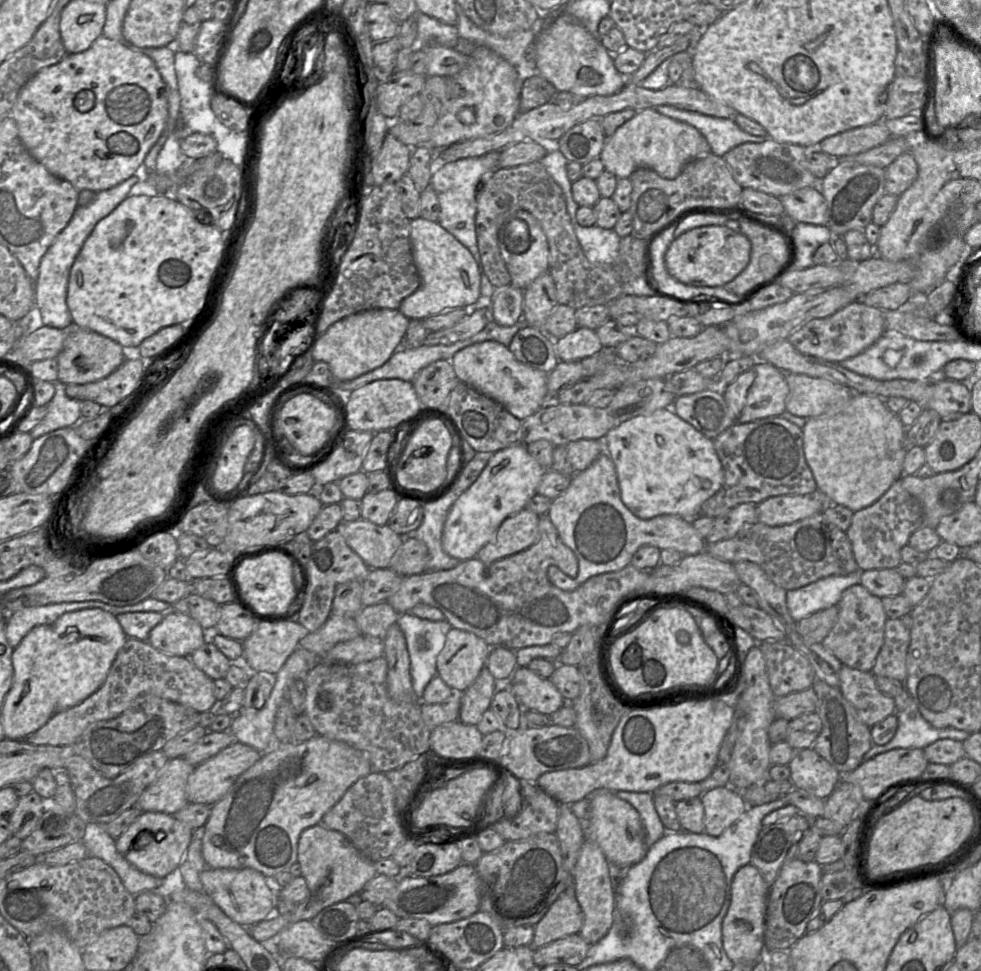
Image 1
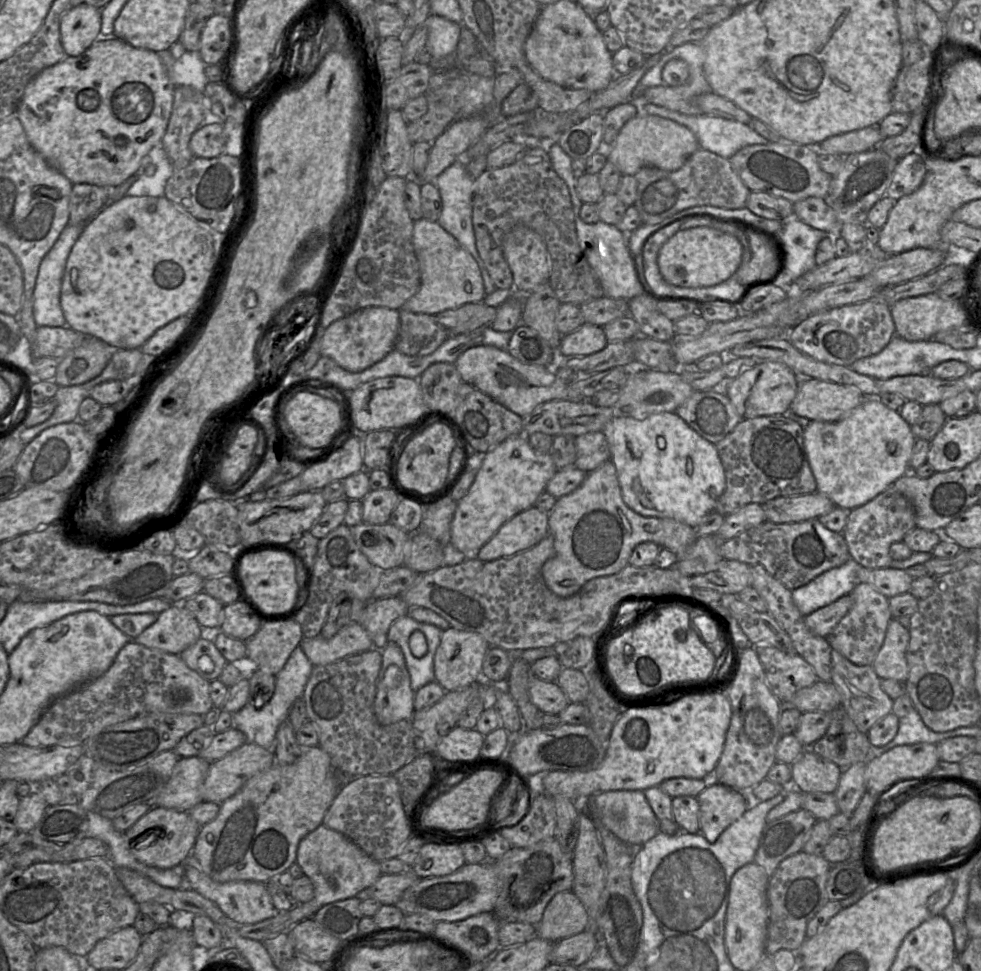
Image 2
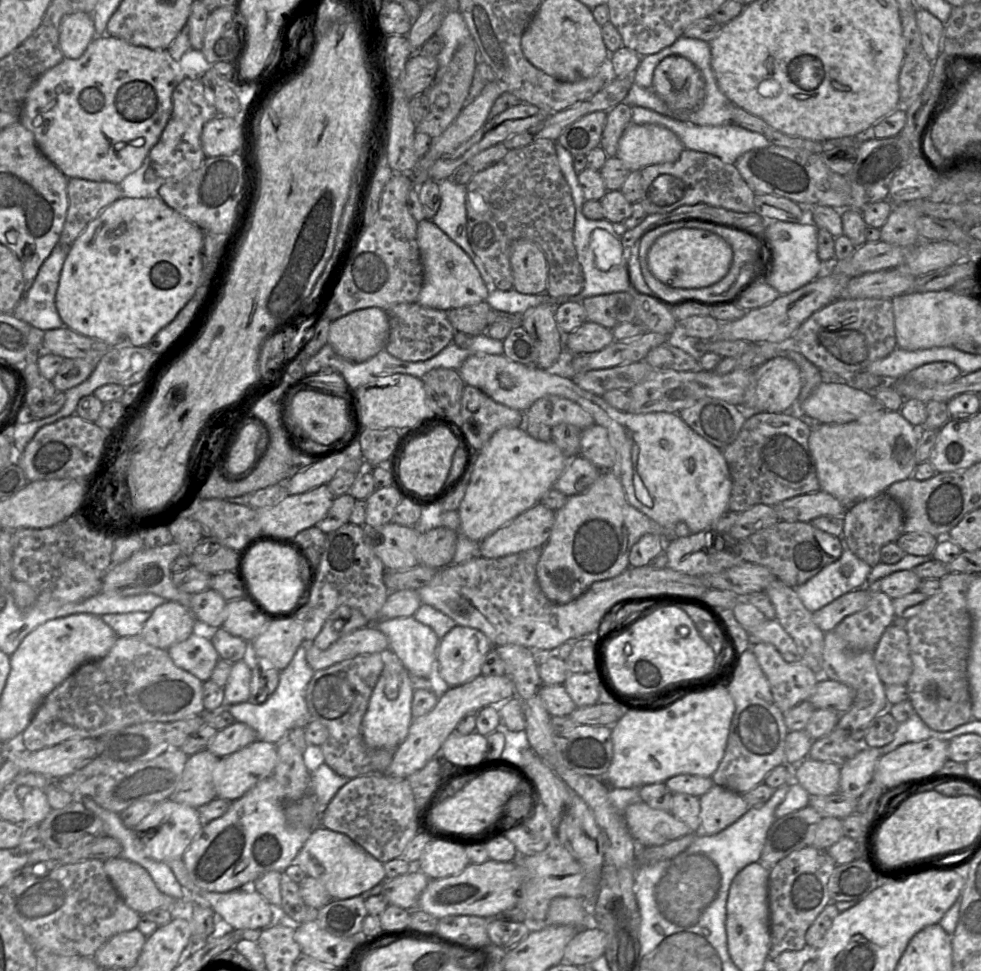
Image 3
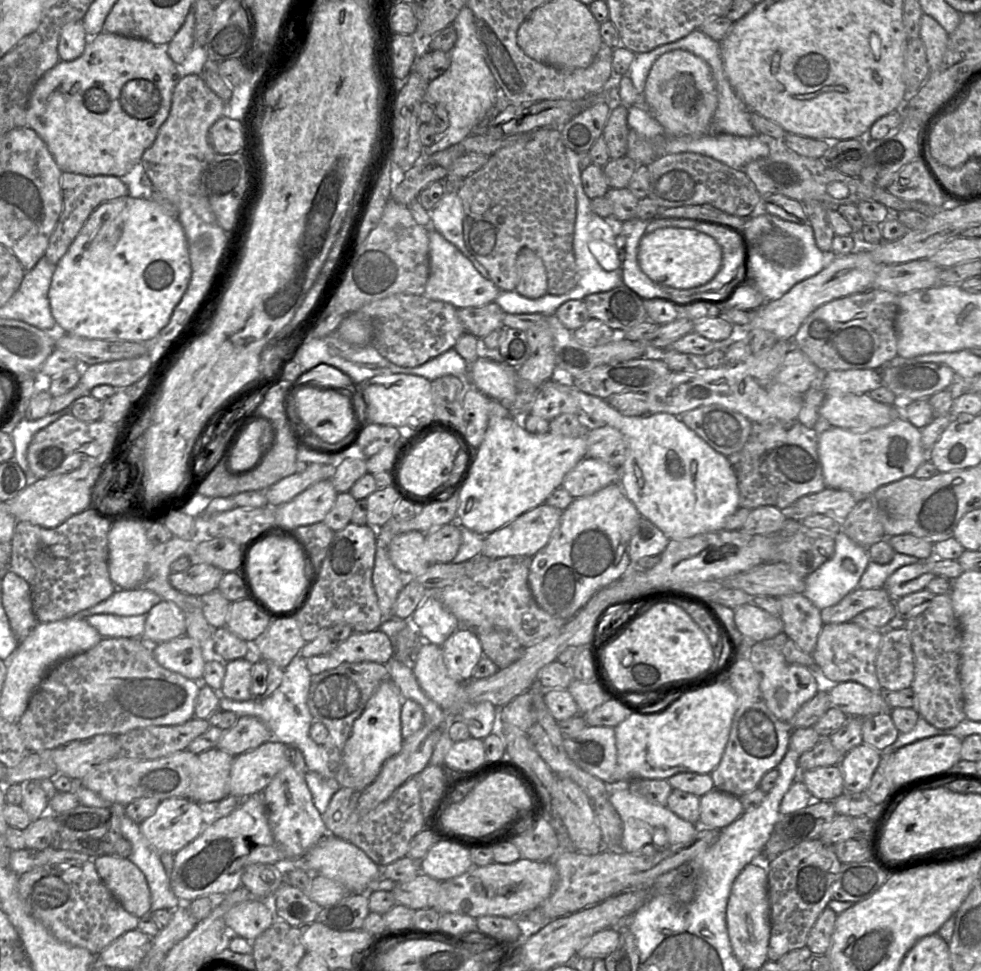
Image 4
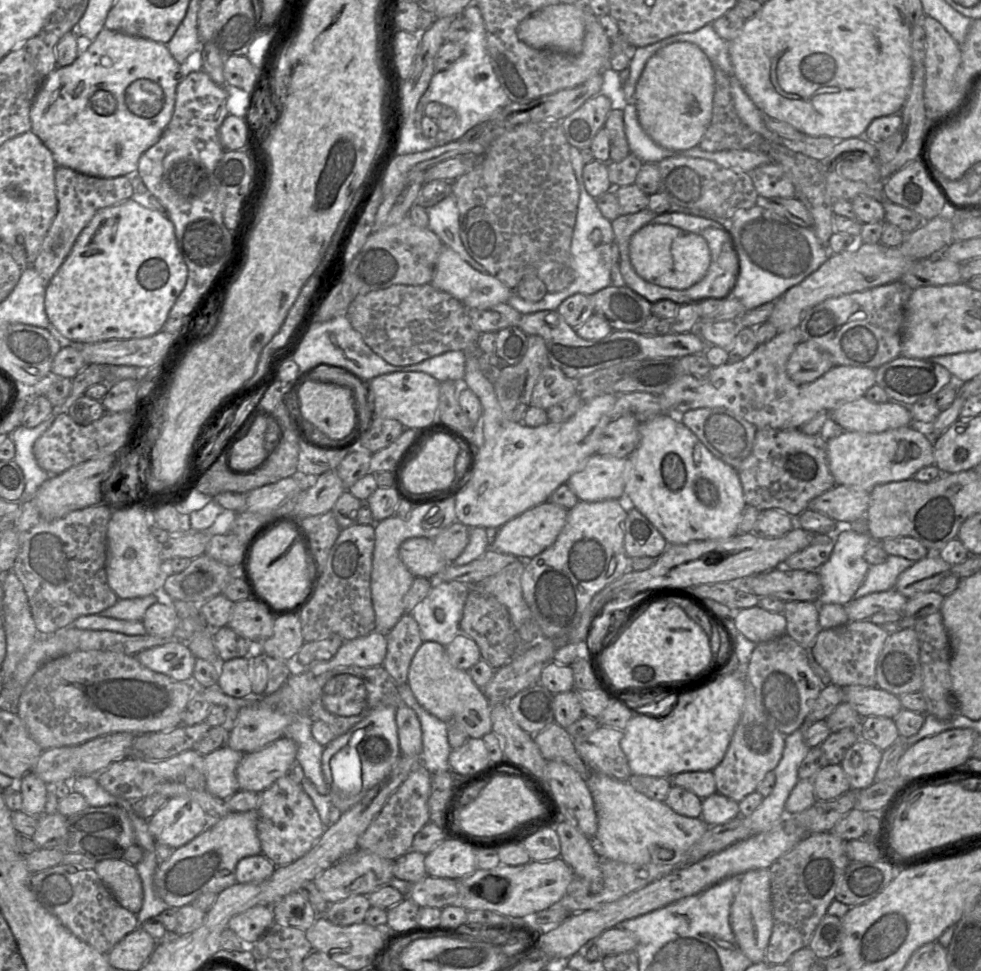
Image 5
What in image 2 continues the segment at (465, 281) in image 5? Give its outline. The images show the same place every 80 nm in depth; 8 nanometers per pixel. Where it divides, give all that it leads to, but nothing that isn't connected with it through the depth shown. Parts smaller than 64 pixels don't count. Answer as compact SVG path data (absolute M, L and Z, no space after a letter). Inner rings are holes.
M414 221L412 243L419 264L420 287L401 309L429 315L458 308L467 303L479 303L486 296L483 278L472 255L437 222Z

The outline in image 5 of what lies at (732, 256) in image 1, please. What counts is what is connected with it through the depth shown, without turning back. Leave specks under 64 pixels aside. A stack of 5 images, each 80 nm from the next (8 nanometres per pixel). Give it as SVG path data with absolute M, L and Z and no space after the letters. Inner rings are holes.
M649 223L630 239L629 257L636 273L644 280L671 289L687 289L705 281L711 273L711 252L705 238L679 227Z

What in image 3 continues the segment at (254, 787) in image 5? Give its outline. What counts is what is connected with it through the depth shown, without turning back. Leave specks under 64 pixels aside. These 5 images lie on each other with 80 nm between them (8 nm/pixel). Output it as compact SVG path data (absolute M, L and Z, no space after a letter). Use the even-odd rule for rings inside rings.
M255 741L219 759L213 771L216 798L234 801L258 782L272 775L277 764L277 745Z

